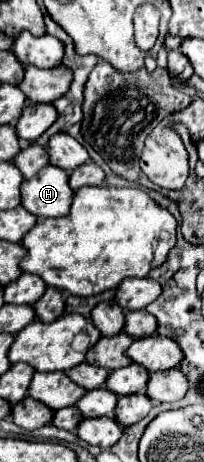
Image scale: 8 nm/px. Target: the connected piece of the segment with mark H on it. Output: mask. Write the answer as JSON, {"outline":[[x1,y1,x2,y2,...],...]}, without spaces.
{"outline":[[43,167,35,177,25,179,21,183,21,207,25,207,29,213,37,215,37,217,63,217,69,211,71,199,73,199,73,191,67,183,69,175,63,169,57,167]]}

